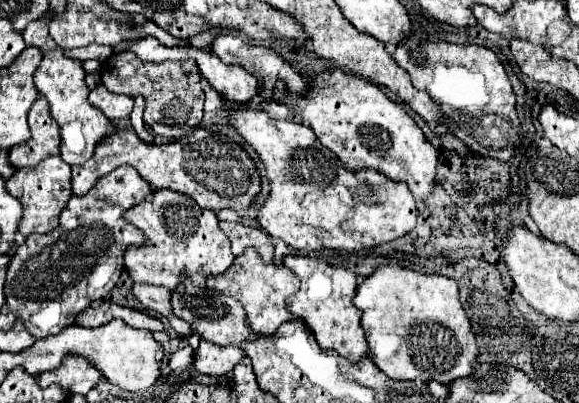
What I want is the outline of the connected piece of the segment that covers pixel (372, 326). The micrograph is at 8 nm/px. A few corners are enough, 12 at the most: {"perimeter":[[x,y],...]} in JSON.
{"perimeter":[[386,265],[358,285],[388,377],[450,385],[478,345],[454,279]]}

